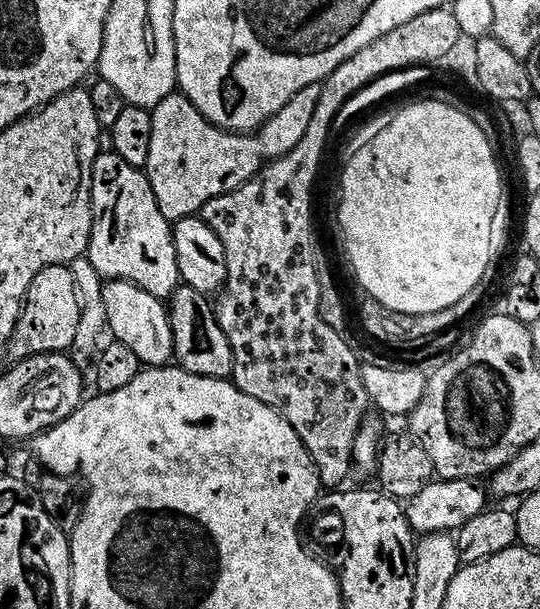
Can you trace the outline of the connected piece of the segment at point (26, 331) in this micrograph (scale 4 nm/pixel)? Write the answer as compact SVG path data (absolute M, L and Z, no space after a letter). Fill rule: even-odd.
M51 264L48 269L44 269L34 278L29 290L32 291L32 294L26 294L25 299L32 302L32 314L28 314L30 316L30 320L28 320L30 328L20 328L18 330L18 338L16 338L18 344L16 346L8 346L9 355L17 361L22 361L38 355L67 353L73 347L75 336L78 334L80 316L75 293L74 274L71 267L62 264Z

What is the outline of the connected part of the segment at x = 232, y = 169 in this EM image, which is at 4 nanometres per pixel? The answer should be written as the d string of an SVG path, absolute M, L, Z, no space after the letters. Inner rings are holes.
M312 89L302 90L263 125L254 138L229 134L208 123L183 94L170 95L157 108L151 109L152 141L146 175L164 217L169 222L177 222L203 213L211 200L235 192L240 185L253 179L261 171L263 160L276 162L297 151L303 145L300 143L304 135L313 127L308 121L313 99Z

